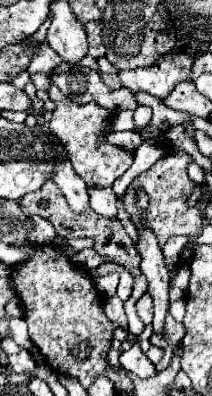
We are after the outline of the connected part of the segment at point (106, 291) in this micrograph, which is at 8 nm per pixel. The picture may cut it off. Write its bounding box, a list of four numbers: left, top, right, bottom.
[94,275,118,297]

